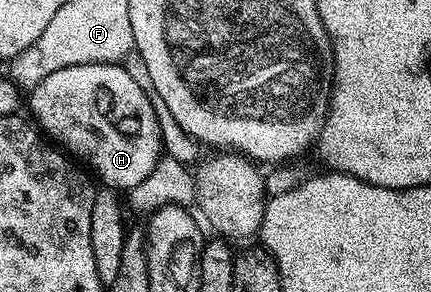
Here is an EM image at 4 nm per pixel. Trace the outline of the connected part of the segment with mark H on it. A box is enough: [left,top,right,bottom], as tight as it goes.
[28,63,163,190]

